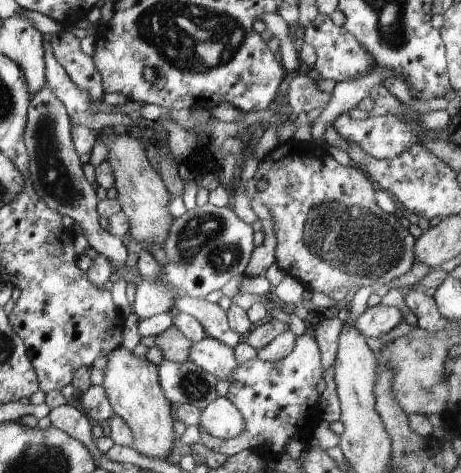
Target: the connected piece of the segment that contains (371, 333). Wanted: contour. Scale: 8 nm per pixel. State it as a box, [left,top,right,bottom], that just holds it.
[354,304,404,338]

